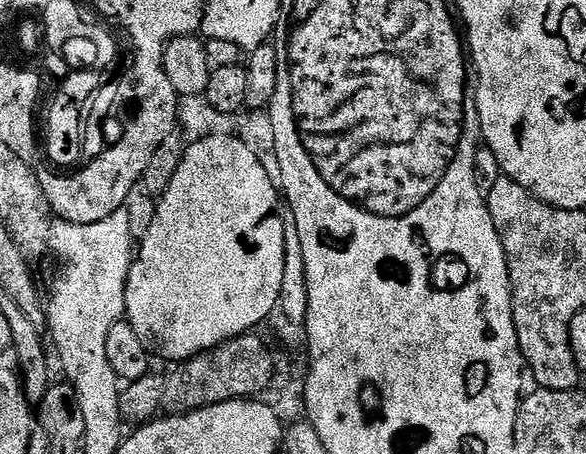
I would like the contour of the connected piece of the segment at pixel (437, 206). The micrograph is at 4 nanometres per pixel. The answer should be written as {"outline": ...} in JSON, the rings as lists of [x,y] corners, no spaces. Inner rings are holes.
{"outline":[[[471,125],[470,128],[462,126],[458,133],[458,137],[454,137],[454,153],[450,153],[450,161],[446,161],[442,177],[434,181],[434,189],[430,189],[430,193],[426,193],[426,197],[422,197],[418,205],[410,205],[410,209],[406,209],[406,217],[410,217],[410,229],[418,229],[418,225],[422,225],[422,237],[418,237],[418,241],[422,241],[422,245],[426,245],[430,253],[454,251],[452,235],[468,235],[478,231],[480,237],[482,233],[484,237],[488,237],[490,229],[495,229],[474,173],[476,149],[478,145],[480,147],[482,129],[477,125]]]}

